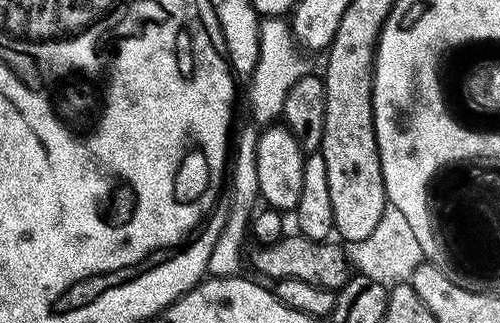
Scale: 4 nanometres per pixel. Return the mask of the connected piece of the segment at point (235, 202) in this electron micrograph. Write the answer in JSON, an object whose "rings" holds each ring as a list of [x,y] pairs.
{"rings":[[[256,127],[253,128],[243,129],[241,137],[238,140],[236,137],[235,140],[235,155],[231,160],[229,213],[225,219],[223,230],[219,230],[219,238],[215,238],[215,246],[211,246],[211,258],[207,258],[207,266],[205,267],[206,273],[213,278],[236,276],[242,271],[241,251],[245,248],[245,236],[247,240],[250,235],[251,221],[259,204],[259,174],[257,173],[257,138],[259,132]]]}

